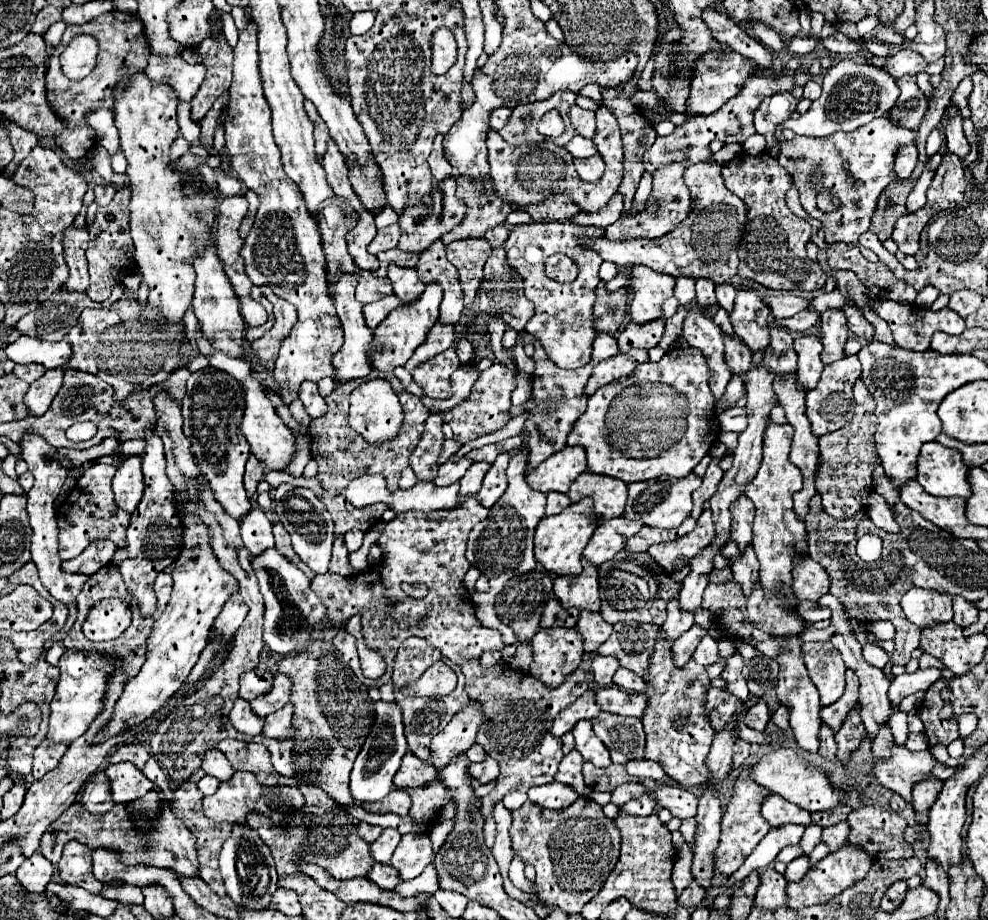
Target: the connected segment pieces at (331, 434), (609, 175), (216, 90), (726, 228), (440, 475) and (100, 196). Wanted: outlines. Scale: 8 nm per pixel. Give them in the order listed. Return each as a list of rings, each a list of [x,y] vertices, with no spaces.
[[[393,377],[393,389],[399,395],[399,401],[403,405],[405,411],[405,425],[399,431],[399,437],[395,441],[389,441],[383,447],[373,447],[373,445],[361,445],[359,449],[353,445],[357,441],[357,433],[353,429],[349,429],[349,393],[353,387],[357,387],[359,381],[349,381],[349,383],[337,383],[333,393],[329,397],[325,397],[329,411],[319,417],[313,419],[309,425],[309,435],[311,435],[311,457],[319,463],[319,471],[317,471],[317,479],[321,481],[321,485],[325,487],[327,495],[321,497],[321,501],[325,503],[327,511],[331,513],[333,521],[335,521],[335,533],[347,533],[351,529],[361,529],[361,531],[369,531],[373,525],[377,525],[381,521],[383,511],[387,509],[384,503],[375,503],[363,509],[353,507],[347,497],[345,497],[345,489],[347,485],[359,477],[359,475],[371,475],[371,473],[381,473],[387,481],[387,489],[393,493],[399,489],[399,479],[401,479],[401,471],[405,467],[409,467],[409,455],[415,449],[415,445],[421,439],[423,433],[423,423],[429,417],[429,409],[425,409],[425,405],[419,401],[419,397],[407,393],[401,385],[401,381],[397,377]]]
[[[602,105],[595,112],[597,129],[593,137],[594,144],[600,155],[603,155],[607,169],[597,183],[585,183],[579,179],[571,155],[565,147],[557,143],[533,143],[533,145],[509,145],[497,131],[491,129],[487,137],[489,147],[489,163],[491,163],[491,179],[495,185],[497,195],[503,197],[503,201],[509,201],[513,205],[513,211],[523,211],[525,205],[543,201],[545,197],[553,193],[565,193],[567,197],[573,197],[575,205],[579,205],[585,213],[595,213],[603,209],[609,199],[617,193],[623,177],[623,145],[621,145],[621,129],[615,119],[615,115]]]
[[[209,37],[197,45],[197,51],[203,57],[207,75],[199,93],[191,101],[191,119],[195,123],[199,123],[199,119],[203,119],[205,113],[213,107],[217,97],[229,89],[233,63],[233,49],[225,43],[225,37]]]
[[[697,163],[685,169],[685,185],[691,191],[693,209],[681,225],[677,225],[667,237],[657,241],[637,239],[637,241],[609,241],[595,239],[585,241],[587,247],[595,249],[605,261],[613,261],[621,269],[629,269],[635,263],[647,265],[657,273],[667,273],[673,277],[707,277],[715,283],[729,283],[739,267],[737,249],[747,223],[749,207],[725,187],[721,177],[721,165],[717,163]]]
[[[457,457],[457,459],[443,463],[437,471],[437,477],[433,479],[433,485],[435,487],[447,487],[451,483],[457,483],[465,475],[469,465],[471,465],[471,461],[465,459],[465,457]]]
[[[109,183],[109,185],[97,185],[95,187],[95,203],[97,205],[107,205],[115,195],[115,187]]]

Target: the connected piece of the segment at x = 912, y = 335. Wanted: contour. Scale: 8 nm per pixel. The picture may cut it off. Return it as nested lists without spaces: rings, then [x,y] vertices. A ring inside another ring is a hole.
[[[869,299],[867,301],[869,309],[873,309],[883,321],[887,321],[891,333],[893,333],[893,339],[895,339],[895,345],[901,347],[901,349],[911,349],[911,351],[927,351],[929,349],[929,341],[931,341],[931,335],[935,331],[945,331],[949,335],[961,335],[963,329],[965,329],[965,323],[963,319],[953,313],[951,309],[941,309],[941,311],[931,311],[931,309],[921,309],[917,305],[903,305],[903,303],[897,303],[897,301],[887,301],[887,299]]]

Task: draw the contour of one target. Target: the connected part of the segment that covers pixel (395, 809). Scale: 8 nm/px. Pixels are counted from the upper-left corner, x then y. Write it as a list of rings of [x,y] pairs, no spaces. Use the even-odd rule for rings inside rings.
[[[395,787],[389,797],[383,797],[381,801],[377,803],[369,803],[367,807],[363,807],[365,811],[373,811],[373,813],[397,813],[397,815],[405,815],[411,807],[411,801],[409,801],[409,795],[405,789],[399,789]]]

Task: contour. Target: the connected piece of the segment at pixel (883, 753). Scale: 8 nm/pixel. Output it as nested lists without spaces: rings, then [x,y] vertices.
[[[882,725],[872,741],[872,755],[875,760],[887,759],[891,755],[894,739],[890,728]]]

